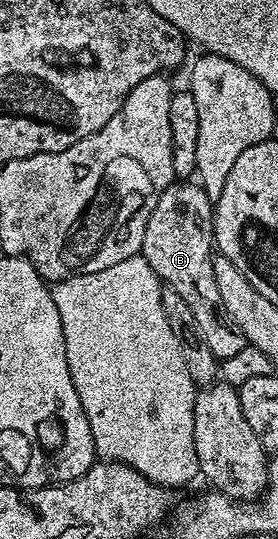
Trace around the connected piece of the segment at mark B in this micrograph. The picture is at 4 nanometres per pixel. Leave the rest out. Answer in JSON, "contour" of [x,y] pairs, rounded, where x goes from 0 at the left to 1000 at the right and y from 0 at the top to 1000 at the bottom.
{"contour":[[[698,338],[608,341],[561,375],[547,390],[547,404],[532,404],[532,427],[518,427],[518,449],[504,471],[532,486],[532,494],[547,494],[547,501],[586,529],[633,538],[633,545],[647,545],[647,553],[676,560],[676,575],[691,575],[705,590],[719,627],[745,638],[748,649],[763,649],[770,662],[795,672],[835,664],[835,657],[849,657],[860,649],[878,649],[885,629],[849,605],[849,597],[820,592],[806,575],[791,538],[777,532],[766,494],[773,469],[763,466],[770,458],[770,378],[745,367],[734,351]]]}

